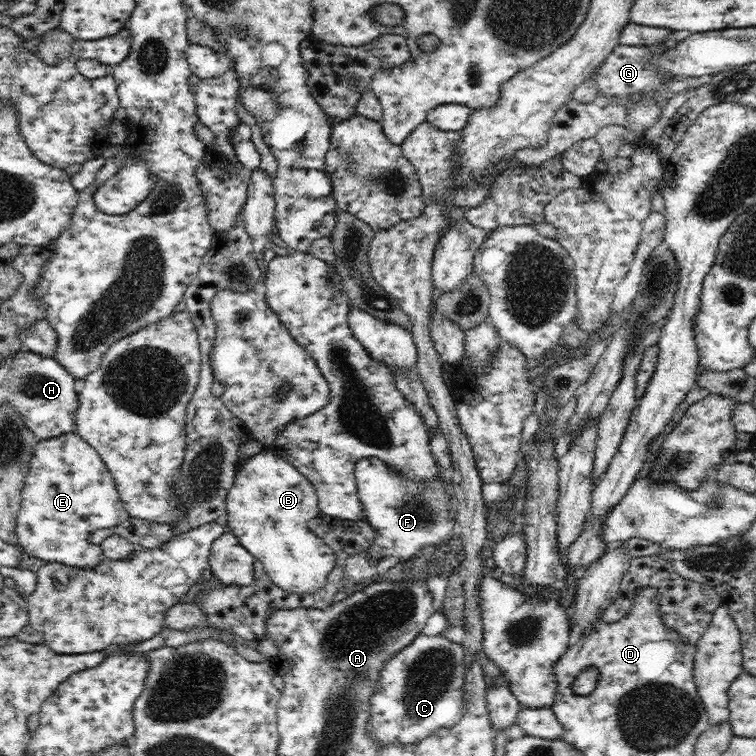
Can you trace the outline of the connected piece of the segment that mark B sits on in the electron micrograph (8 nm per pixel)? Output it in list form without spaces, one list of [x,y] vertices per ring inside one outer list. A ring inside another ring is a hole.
[[[271,448],[253,454],[238,470],[226,499],[227,525],[251,556],[263,563],[264,571],[284,592],[306,594],[318,592],[335,566],[335,553],[319,536],[309,530],[308,522],[320,515],[314,485],[287,460]]]

